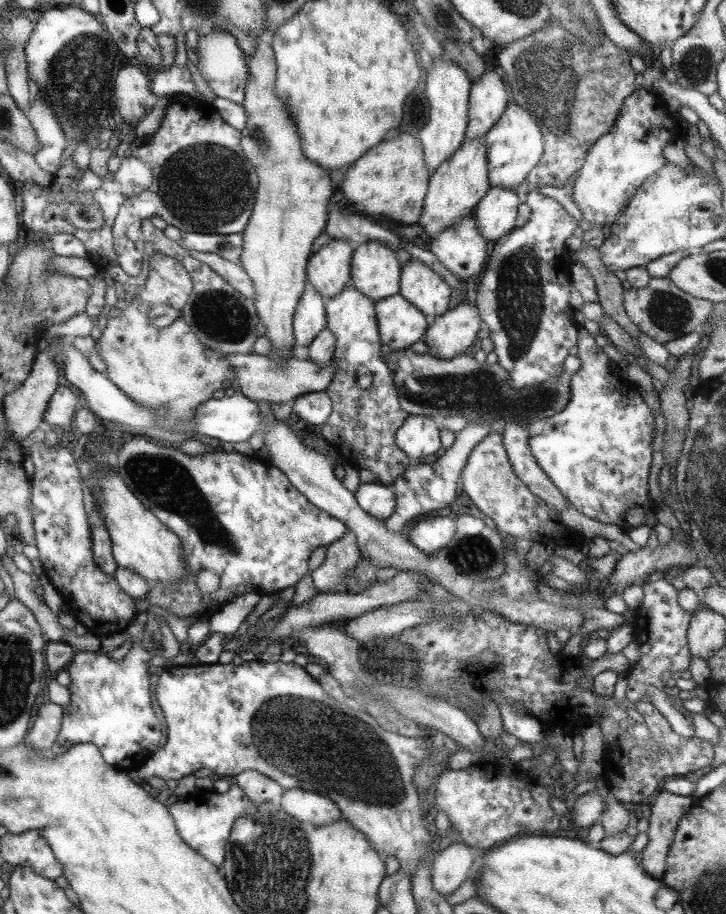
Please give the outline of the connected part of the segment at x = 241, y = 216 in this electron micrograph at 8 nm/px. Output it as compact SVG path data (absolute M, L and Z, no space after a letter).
M182 95L173 96L172 100L174 102L167 106L157 132L143 136L141 146L132 146L131 156L151 170L154 186L122 202L111 231L118 266L131 279L141 270L141 258L144 252L142 232L145 221L153 217L160 218L167 225L177 228L182 234L187 232L238 234L245 229L255 202L258 178L253 166L241 151L240 131L223 122L207 102L195 101Z

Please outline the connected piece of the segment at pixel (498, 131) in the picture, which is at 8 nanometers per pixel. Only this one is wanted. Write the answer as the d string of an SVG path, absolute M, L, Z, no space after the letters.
M509 102L500 115L499 121L491 126L483 136L490 186L514 188L527 176L527 172L537 164L543 153L542 136L537 124L525 110Z

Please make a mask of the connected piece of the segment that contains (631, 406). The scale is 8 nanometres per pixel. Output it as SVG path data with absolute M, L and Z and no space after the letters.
M582 326L578 329L576 347L576 356L581 361L581 367L569 380L569 400L565 406L557 409L555 414L543 420L539 433L530 435L527 449L531 451L531 456L535 457L535 462L555 488L583 516L603 524L616 524L624 530L641 524L646 525L647 517L657 510L647 495L653 432L651 410L641 399L633 381L625 381L611 375L608 360L612 354L607 349L595 345L593 336Z

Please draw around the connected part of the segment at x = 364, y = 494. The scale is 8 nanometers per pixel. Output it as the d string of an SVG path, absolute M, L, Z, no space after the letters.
M359 483L355 490L356 503L368 515L386 519L395 511L396 500L390 487L375 483Z

